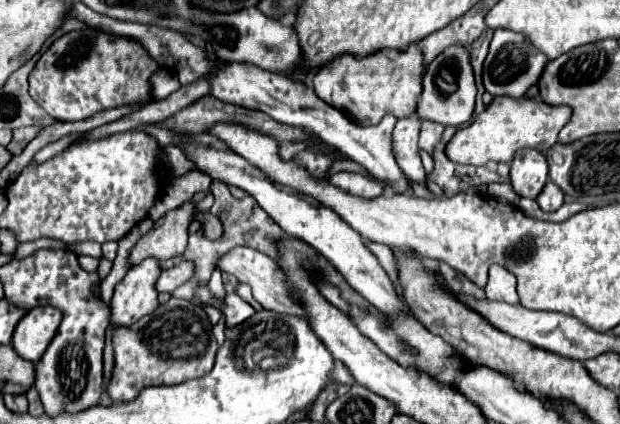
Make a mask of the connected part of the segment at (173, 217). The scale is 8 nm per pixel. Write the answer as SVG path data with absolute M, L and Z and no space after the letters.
M186 202L176 210L166 212L154 228L144 234L136 246L130 250L128 264L136 266L146 258L156 258L158 262L174 258L184 252L186 238L188 238L188 224L194 218L194 204Z

